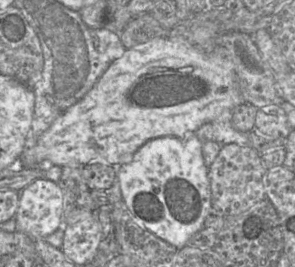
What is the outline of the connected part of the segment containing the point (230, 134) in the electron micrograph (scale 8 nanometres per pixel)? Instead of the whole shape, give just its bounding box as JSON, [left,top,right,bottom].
[195,110,249,146]

